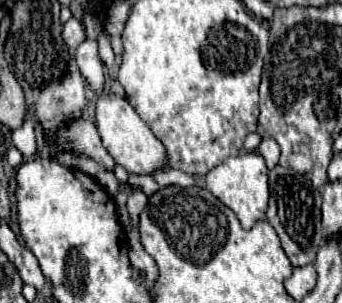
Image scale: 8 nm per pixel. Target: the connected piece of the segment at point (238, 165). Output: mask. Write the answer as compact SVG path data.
M245 153L231 157L225 163L217 165L205 177L205 189L211 191L221 203L225 203L241 221L243 229L251 229L255 221L265 219L267 201L269 201L269 183L267 183L267 165L259 153Z

